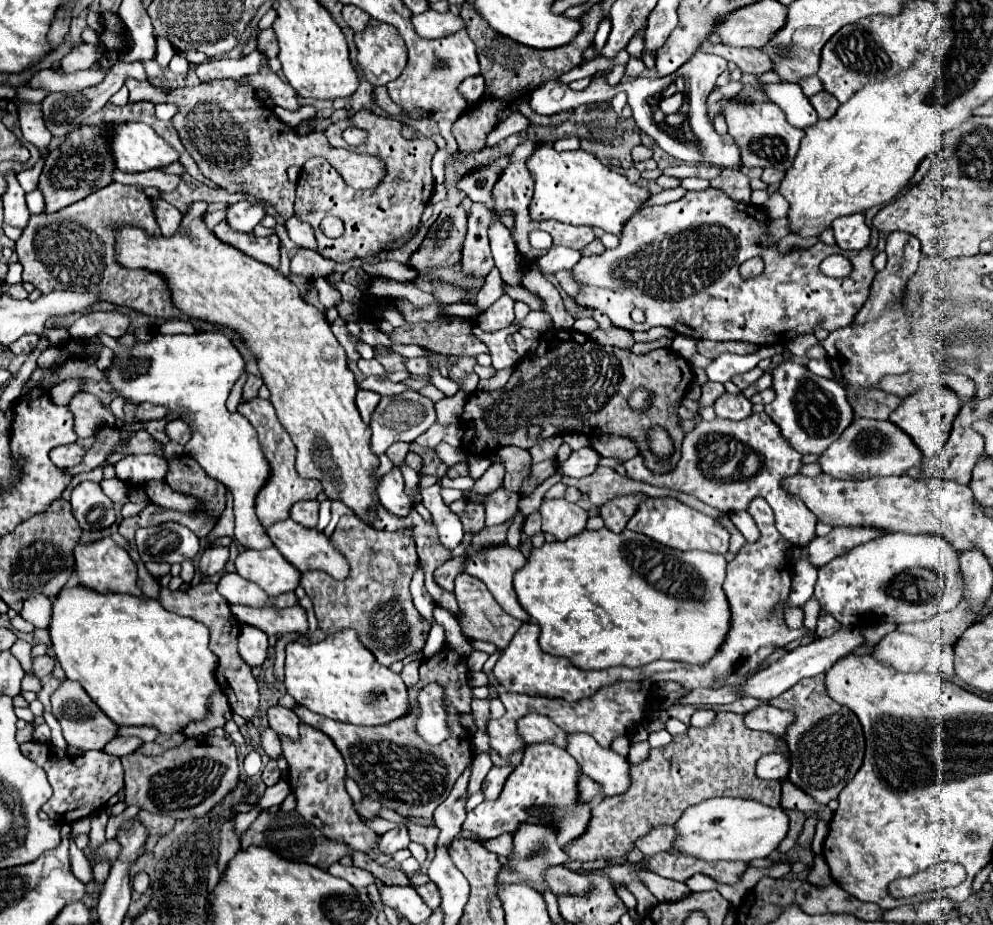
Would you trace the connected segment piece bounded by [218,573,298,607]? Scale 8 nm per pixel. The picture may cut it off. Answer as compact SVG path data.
M224 573L218 581L218 591L226 601L250 607L292 607L298 603L294 591L270 597L258 585L242 579L238 573Z

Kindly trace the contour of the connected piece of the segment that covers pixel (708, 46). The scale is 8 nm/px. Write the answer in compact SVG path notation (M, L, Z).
M704 41L700 45L700 51L704 53L714 53L724 57L726 61L732 61L740 67L742 73L752 73L752 75L760 75L764 71L770 71L770 59L766 59L766 53L762 53L760 49L748 49L748 47L728 47L722 43L710 43Z

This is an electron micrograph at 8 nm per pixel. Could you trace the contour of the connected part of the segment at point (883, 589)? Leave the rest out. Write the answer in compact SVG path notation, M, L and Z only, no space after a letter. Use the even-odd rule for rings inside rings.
M886 533L868 543L862 543L830 563L818 567L814 599L820 607L842 625L866 627L868 623L912 623L926 621L938 613L952 611L962 597L962 577L958 573L958 553L942 537Z

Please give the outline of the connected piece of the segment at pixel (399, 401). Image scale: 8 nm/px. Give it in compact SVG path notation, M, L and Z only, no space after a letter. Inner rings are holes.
M406 391L406 393L394 395L394 397L382 397L382 401L378 403L376 411L372 413L372 421L370 421L372 453L382 455L392 443L398 443L398 441L412 443L418 435L422 435L426 429L430 429L434 425L434 421L436 421L434 403L416 391Z

